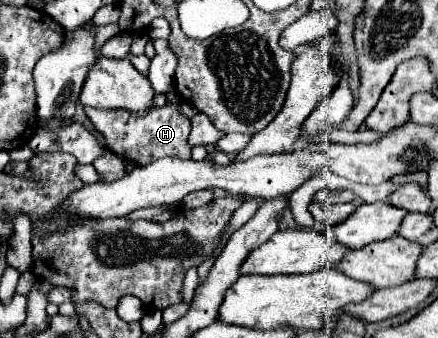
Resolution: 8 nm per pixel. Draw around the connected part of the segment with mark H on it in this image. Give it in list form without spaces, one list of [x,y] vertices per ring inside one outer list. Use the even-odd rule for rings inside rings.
[[[165,104],[163,108],[153,108],[153,112],[149,112],[143,118],[127,110],[101,112],[89,106],[85,108],[85,114],[91,120],[91,124],[97,128],[97,132],[103,134],[105,148],[109,148],[113,154],[121,156],[129,164],[147,166],[153,160],[159,160],[163,156],[175,156],[183,160],[191,158],[191,146],[187,144],[191,126],[189,126],[189,120],[179,114],[177,104]]]

